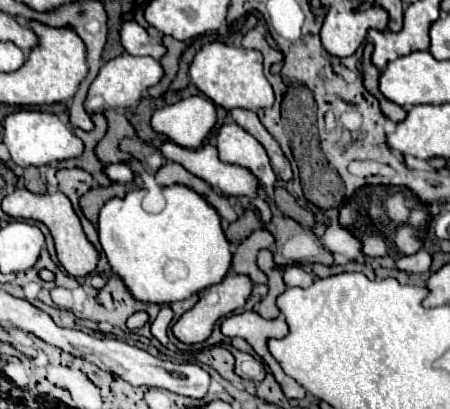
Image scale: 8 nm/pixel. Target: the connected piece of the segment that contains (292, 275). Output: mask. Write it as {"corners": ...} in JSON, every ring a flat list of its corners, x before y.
{"corners":[[287,265,283,267,283,281,287,287,309,287,313,283,313,275,303,265]]}

